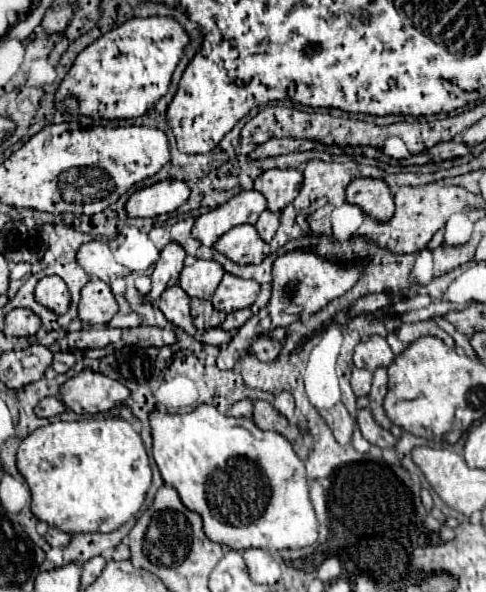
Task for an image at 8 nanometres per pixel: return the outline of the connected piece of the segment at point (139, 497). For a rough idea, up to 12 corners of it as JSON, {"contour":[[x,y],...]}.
{"contour":[[121,417],[55,421],[17,469],[37,519],[111,533],[151,485]]}

